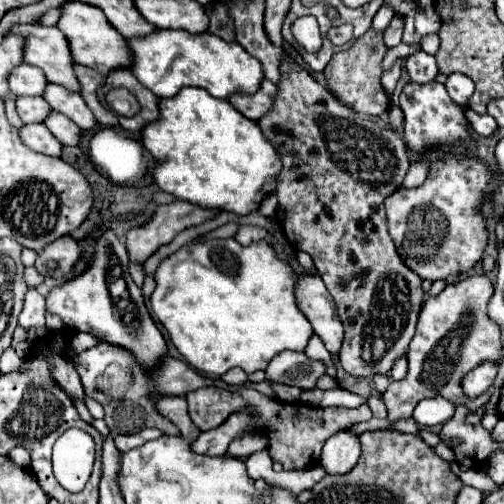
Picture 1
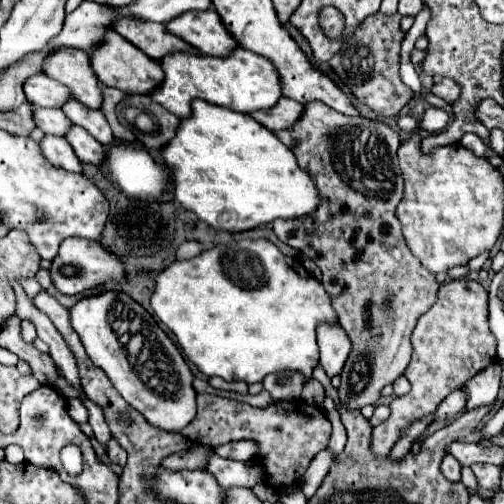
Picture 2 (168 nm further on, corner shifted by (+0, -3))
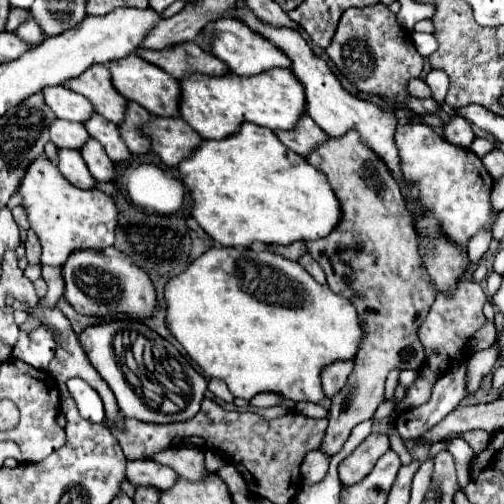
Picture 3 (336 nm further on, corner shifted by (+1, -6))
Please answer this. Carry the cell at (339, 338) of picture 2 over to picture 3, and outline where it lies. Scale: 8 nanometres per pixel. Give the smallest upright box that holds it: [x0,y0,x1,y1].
[322,361,354,399]

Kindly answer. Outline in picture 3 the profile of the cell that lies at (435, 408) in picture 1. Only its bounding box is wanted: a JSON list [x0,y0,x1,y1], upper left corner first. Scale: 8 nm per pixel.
[468,345,498,393]

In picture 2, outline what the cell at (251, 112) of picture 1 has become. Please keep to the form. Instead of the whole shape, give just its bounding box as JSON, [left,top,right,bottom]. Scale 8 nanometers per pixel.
[251,98,303,130]

